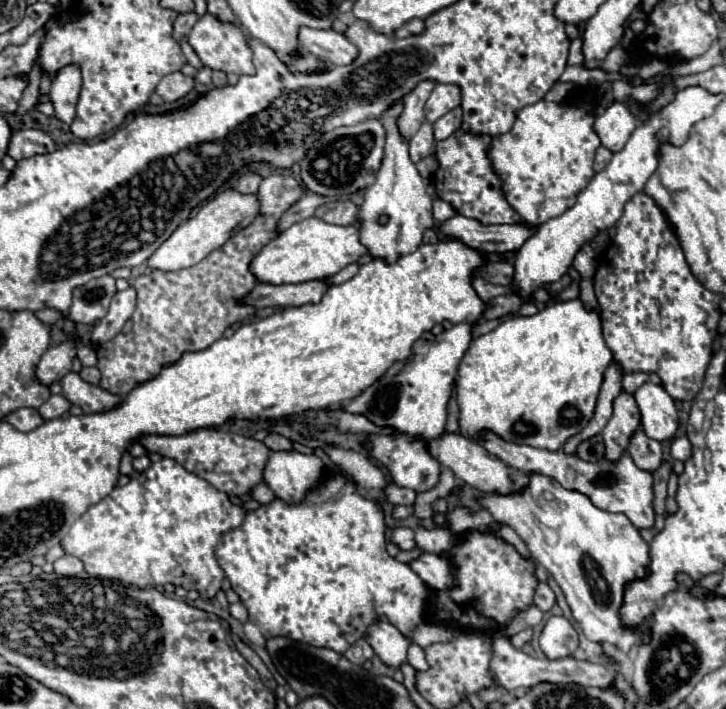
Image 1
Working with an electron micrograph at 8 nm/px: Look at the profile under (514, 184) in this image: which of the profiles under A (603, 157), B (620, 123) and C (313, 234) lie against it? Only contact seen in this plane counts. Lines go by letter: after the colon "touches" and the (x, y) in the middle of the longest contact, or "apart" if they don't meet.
A: touches (593, 159)
B: touches (595, 131)
C: apart

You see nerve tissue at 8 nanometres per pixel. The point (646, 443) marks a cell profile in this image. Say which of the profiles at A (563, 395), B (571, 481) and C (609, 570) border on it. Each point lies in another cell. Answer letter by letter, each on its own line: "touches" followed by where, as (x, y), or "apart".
A: apart
B: touches (636, 464)
C: apart

